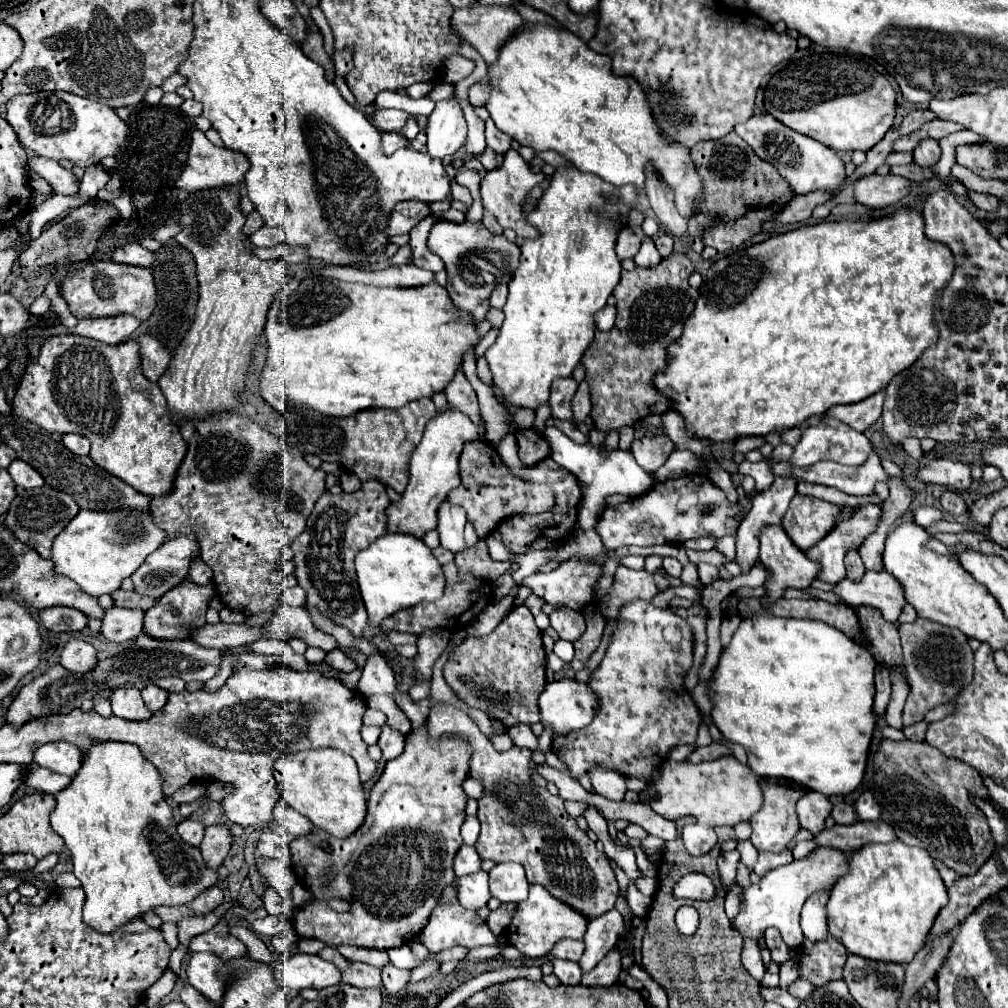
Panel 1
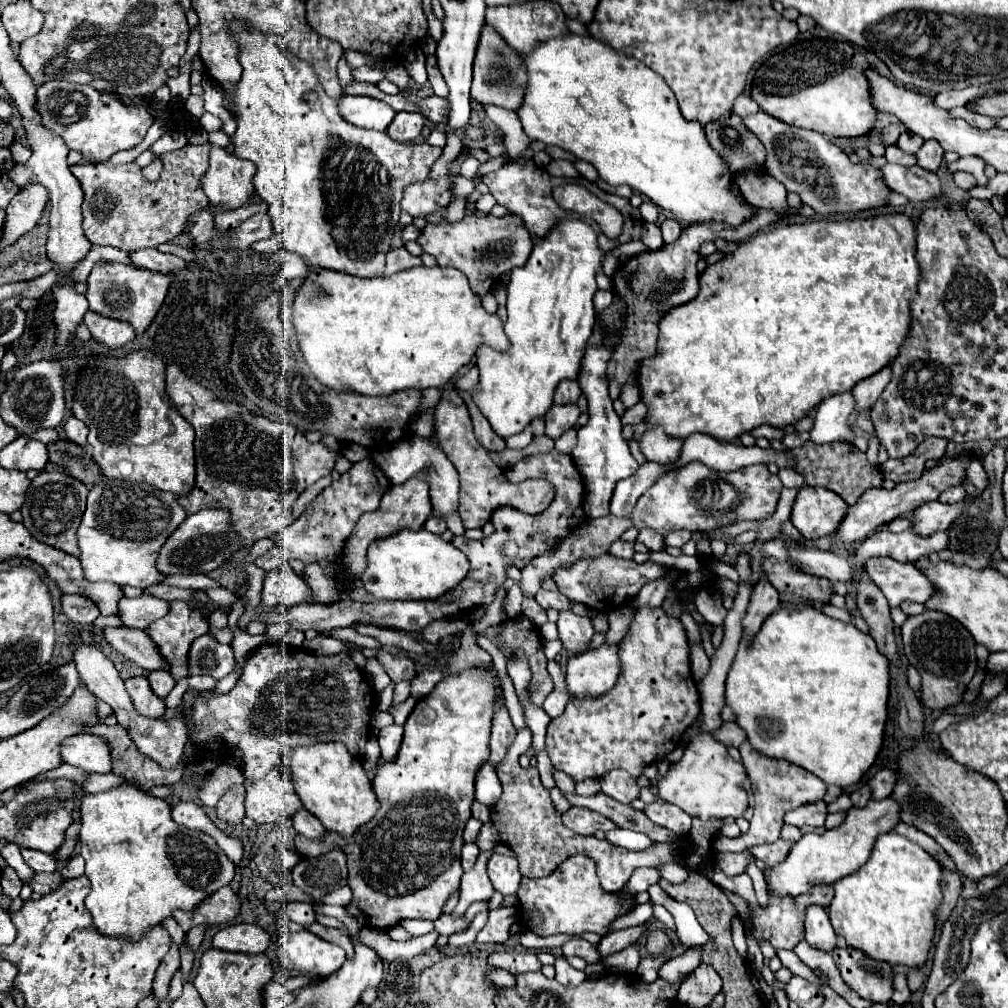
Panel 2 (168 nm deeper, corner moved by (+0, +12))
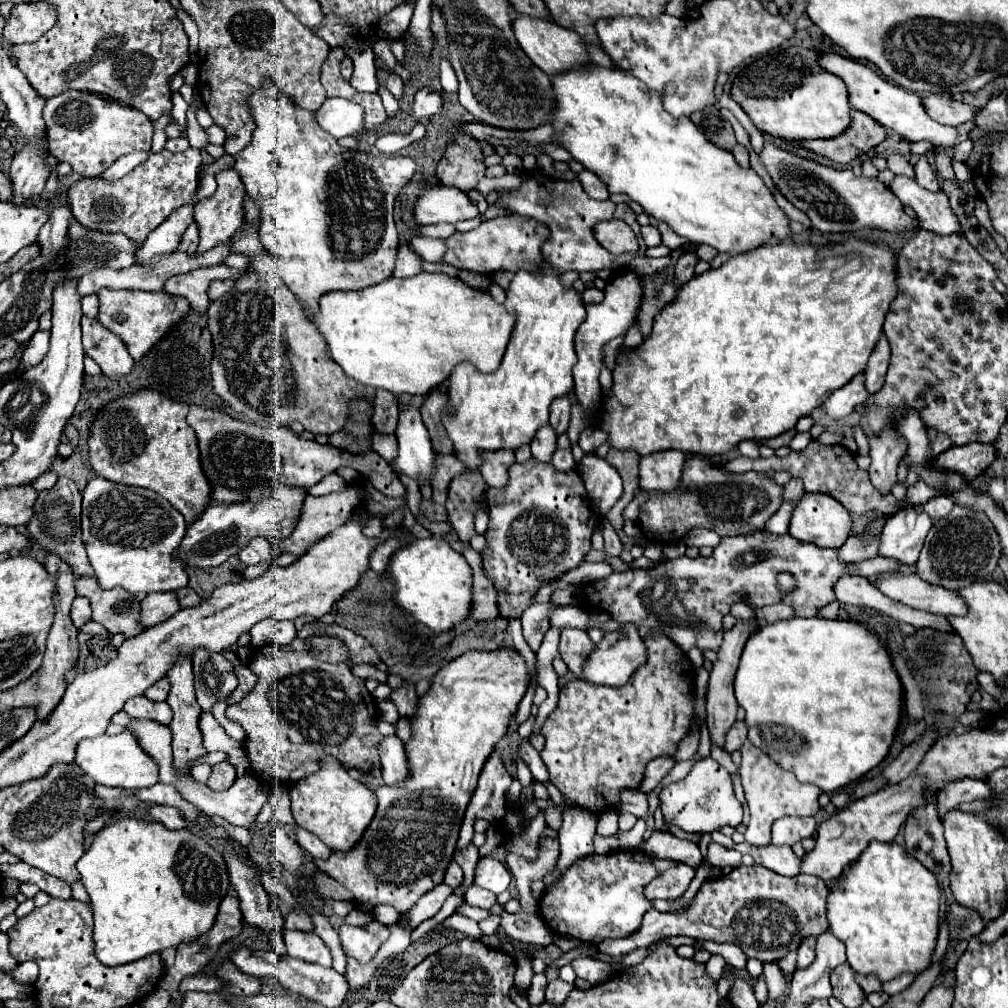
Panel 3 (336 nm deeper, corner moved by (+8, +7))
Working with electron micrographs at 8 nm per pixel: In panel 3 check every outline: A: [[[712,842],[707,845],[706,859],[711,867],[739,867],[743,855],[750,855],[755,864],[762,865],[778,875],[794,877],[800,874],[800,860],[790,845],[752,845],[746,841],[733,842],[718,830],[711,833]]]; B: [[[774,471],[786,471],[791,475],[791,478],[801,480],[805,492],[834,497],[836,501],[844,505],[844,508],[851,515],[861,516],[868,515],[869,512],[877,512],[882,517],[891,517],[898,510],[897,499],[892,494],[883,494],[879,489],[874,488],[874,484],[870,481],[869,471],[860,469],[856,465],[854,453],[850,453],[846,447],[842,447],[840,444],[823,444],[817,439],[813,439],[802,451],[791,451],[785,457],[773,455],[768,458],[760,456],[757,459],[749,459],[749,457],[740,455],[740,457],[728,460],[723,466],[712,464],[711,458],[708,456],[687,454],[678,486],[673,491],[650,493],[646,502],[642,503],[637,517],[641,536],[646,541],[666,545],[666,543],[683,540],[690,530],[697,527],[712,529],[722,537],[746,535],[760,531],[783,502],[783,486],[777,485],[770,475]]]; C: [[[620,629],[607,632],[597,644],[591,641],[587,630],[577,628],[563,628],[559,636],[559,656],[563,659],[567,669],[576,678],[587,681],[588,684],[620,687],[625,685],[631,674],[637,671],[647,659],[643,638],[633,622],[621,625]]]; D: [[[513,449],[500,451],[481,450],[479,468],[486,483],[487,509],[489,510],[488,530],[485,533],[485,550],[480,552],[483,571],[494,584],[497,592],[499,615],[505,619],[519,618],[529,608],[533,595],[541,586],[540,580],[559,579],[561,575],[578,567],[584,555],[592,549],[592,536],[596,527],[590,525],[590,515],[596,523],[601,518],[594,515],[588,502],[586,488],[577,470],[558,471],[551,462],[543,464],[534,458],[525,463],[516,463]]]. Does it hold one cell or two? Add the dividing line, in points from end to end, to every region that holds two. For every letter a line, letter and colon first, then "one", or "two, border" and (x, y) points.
A: two, border (712, 842), (715, 841), (723, 846), (733, 848), (742, 855)
B: two, border (723, 466), (725, 470), (730, 472), (756, 470), (769, 474)
C: two, border (595, 644), (583, 660), (581, 677)
D: two, border (514, 461), (508, 467), (506, 483), (501, 487), (490, 486), (487, 488)

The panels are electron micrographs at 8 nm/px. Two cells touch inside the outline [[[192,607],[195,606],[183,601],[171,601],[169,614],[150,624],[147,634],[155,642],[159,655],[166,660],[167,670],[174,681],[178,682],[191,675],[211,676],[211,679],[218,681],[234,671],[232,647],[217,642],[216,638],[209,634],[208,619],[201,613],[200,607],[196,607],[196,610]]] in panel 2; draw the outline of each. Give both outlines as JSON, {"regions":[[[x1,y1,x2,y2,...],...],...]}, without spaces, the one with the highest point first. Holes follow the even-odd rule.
{"regions":[[[171,601,169,614,162,619,155,620,147,629,148,636,155,642,159,655,162,655,163,660,166,660,167,670,176,682,191,676,189,672,189,650,194,640,209,633,208,619,201,613,200,607,196,607,196,610,192,607,195,606,183,601]],[[206,633,194,640,189,650,189,672,191,675,211,676,216,681,227,677,235,668,232,647,220,644]]]}

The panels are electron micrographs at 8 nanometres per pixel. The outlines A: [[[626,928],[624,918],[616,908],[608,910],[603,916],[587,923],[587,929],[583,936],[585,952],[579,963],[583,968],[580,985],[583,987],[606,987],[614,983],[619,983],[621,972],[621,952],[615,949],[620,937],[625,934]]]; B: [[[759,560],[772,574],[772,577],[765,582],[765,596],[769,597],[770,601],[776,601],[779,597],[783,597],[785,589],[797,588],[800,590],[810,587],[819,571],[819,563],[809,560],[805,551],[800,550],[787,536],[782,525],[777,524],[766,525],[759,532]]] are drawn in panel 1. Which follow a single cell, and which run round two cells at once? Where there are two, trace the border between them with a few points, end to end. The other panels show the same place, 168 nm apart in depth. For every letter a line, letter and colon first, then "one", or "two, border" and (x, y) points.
A: two, border (614, 949), (596, 965), (583, 973)
B: one

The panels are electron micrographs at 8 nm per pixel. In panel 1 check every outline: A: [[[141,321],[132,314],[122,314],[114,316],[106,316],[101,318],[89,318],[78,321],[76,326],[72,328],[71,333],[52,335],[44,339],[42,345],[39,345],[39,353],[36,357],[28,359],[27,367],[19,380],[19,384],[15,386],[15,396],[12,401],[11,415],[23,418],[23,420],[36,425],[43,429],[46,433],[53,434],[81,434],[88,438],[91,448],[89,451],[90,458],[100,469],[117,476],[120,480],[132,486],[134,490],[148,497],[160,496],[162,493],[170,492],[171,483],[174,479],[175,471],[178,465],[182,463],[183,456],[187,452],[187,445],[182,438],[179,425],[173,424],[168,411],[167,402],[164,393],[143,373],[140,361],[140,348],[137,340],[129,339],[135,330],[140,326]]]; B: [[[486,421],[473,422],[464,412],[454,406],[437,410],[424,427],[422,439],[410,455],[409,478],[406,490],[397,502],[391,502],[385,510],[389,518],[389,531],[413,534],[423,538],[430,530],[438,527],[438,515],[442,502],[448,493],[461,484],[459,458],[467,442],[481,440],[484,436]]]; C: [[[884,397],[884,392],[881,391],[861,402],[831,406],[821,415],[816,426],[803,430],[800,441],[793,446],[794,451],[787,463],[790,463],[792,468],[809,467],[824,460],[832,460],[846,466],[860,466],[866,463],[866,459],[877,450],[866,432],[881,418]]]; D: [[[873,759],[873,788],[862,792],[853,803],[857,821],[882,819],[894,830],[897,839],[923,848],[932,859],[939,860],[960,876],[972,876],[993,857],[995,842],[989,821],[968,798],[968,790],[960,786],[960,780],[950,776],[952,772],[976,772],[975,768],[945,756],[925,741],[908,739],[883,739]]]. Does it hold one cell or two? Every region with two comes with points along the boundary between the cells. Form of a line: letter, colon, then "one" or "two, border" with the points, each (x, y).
A: two, border (71, 333), (90, 337), (106, 344), (115, 344), (128, 339)
B: one
C: two, border (820, 419), (836, 419), (855, 430), (865, 433)
D: two, border (872, 790), (874, 799), (880, 809), (880, 818)

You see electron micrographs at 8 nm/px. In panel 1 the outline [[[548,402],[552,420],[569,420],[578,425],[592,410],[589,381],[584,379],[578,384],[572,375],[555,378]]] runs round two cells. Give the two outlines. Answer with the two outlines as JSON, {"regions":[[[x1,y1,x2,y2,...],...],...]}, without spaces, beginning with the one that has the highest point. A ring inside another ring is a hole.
{"regions":[[[572,375,555,378,552,381,548,401,552,411,552,420,557,418,557,420,574,421,571,402,578,386,578,382,574,380,574,376]],[[584,379,580,382,576,393,574,393,571,408,575,425,578,425,579,422,583,422,585,418,589,416,592,410,589,381]]]}

